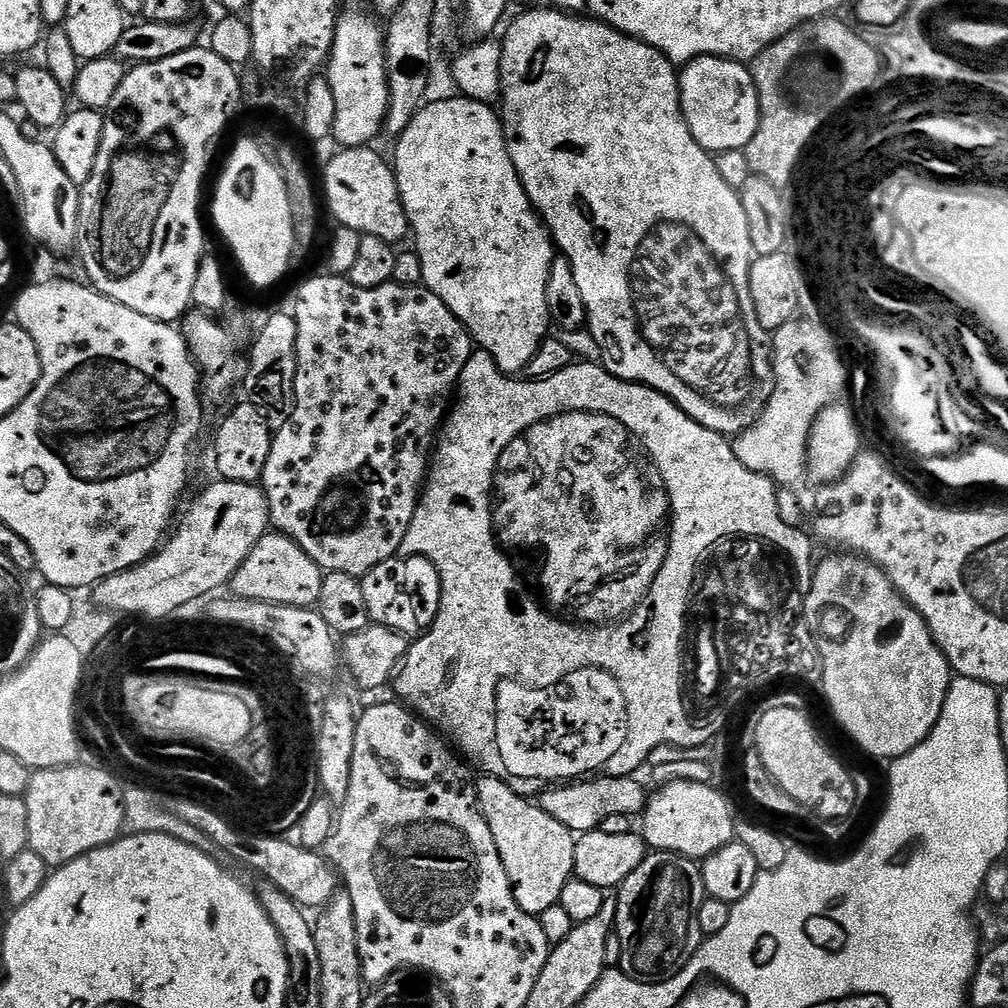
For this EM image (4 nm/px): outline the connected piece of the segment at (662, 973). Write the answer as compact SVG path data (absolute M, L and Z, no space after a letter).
M649 851L645 855L644 861L620 883L616 897L616 923L614 932L621 942L621 960L619 971L628 976L633 976L635 980L645 982L655 981L657 978L667 977L669 974L684 966L685 960L690 955L688 943L691 940L701 939L700 927L698 926L698 910L694 906L694 899L705 895L700 864L697 861L680 856L677 852L657 852Z

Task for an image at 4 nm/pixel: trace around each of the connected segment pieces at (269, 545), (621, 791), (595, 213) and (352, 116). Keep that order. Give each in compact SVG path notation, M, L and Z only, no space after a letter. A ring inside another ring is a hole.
M275 530L269 531L256 543L254 550L232 575L230 588L242 600L257 600L271 604L285 604L295 608L311 608L319 605L324 581L324 569L320 568L289 536Z
M597 775L595 778L580 778L575 782L564 782L559 786L545 787L539 793L538 803L542 811L550 814L554 822L562 822L574 834L594 832L606 818L614 814L639 817L648 802L649 793L632 776Z
M541 6L541 8L532 8L532 9L530 9L530 10L529 10L529 12L524 12L524 13L523 13L523 12L524 12L524 11L521 11L521 12L520 12L520 13L519 13L519 15L517 15L517 16L516 16L516 17L515 17L515 19L513 19L513 21L512 21L512 25L511 25L511 26L510 26L510 28L509 28L509 32L508 32L508 33L507 33L507 34L506 34L506 36L505 36L505 38L504 38L504 40L503 40L503 48L502 48L502 50L501 50L501 90L500 90L500 97L499 97L499 101L498 101L498 112L499 112L499 115L500 115L500 116L501 116L501 117L502 117L502 123L503 123L503 126L504 126L504 137L505 137L505 138L506 138L506 142L507 142L507 143L508 143L508 153L509 153L509 154L510 154L510 158L511 158L511 159L512 159L512 161L513 161L513 162L514 162L514 170L518 170L518 178L519 178L519 179L520 179L520 181L521 181L521 182L522 182L522 186L523 186L523 187L524 187L524 189L525 189L525 190L526 190L526 194L527 194L527 195L528 195L528 197L529 197L529 198L530 198L530 202L531 202L531 203L532 203L532 207L533 207L533 208L535 208L535 209L536 209L536 211L537 211L537 212L539 212L539 214L540 214L540 218L541 218L541 220L543 220L543 221L544 221L544 226L545 226L545 228L547 228L547 229L548 229L548 231L549 231L549 233L550 233L550 235L551 235L551 237L552 237L552 242L553 242L553 245L555 245L555 247L556 247L556 248L557 248L557 249L559 249L559 251L560 251L560 252L561 252L561 253L562 253L562 255L563 255L563 256L565 256L565 258L566 258L566 259L567 259L567 260L568 260L568 261L569 261L569 262L570 262L570 266L571 266L571 267L572 267L572 273L573 273L573 274L574 274L574 282L578 282L578 294L582 294L582 302L586 302L586 314L587 314L587 315L588 315L588 319L587 319L587 321L586 321L586 332L589 332L589 334L590 334L590 335L592 335L592 340L593 340L593 342L594 342L594 343L596 343L596 348L597 348L597 350L598 350L598 351L600 351L600 357L598 357L598 360L599 360L599 363L600 363L600 364L601 364L601 365L602 365L602 366L603 366L603 367L604 367L604 368L605 368L605 369L606 369L606 371L608 371L608 372L609 372L609 373L610 373L610 374L614 374L614 375L615 375L615 376L617 376L617 377L618 377L618 378L622 378L622 379L623 379L623 380L629 380L629 381L630 381L630 382L634 382L634 383L635 383L635 384L645 384L645 386L647 386L647 388L653 388L653 389L654 389L654 390L658 390L658 391L659 391L659 392L660 392L660 393L662 393L662 394L663 394L663 396L665 396L665 397L666 397L666 398L670 398L670 399L671 399L671 400L672 400L672 401L673 401L673 402L674 402L674 403L675 403L675 404L676 404L676 405L678 405L678 406L679 406L679 408L680 408L680 409L682 409L682 411L684 411L684 412L685 412L685 413L686 413L686 414L687 414L687 415L688 415L688 416L689 416L689 417L690 417L690 418L694 418L694 422L698 422L698 423L699 423L699 424L701 424L701 425L702 425L702 426L706 426L706 427L707 427L707 428L709 428L709 429L710 429L710 430L714 430L714 431L715 431L715 432L718 432L718 433L720 433L720 435L721 435L721 436L726 436L726 437L729 437L729 438L735 438L735 437L737 437L737 436L739 436L739 435L740 435L740 433L742 433L742 432L744 432L744 431L745 431L745 430L746 430L746 429L747 429L747 428L750 428L750 427L753 427L753 424L754 424L754 421L755 421L755 420L756 420L756 419L757 419L757 417L759 417L759 415L760 415L760 413L761 413L761 412L763 412L763 411L764 411L764 405L765 405L765 404L767 404L767 402L768 402L768 396L769 396L769 394L770 394L770 393L771 393L771 392L772 392L772 385L773 385L773 383L774 383L774 382L764 382L764 380L760 380L760 378L758 378L758 374L756 374L756 364L754 364L754 360L756 360L756 350L766 350L766 346L772 346L772 341L771 341L771 339L770 339L770 333L769 333L769 332L768 332L768 331L767 331L767 330L766 330L766 329L764 329L764 327L763 327L763 326L762 326L762 322L758 322L758 314L757 314L757 313L756 313L756 311L755 311L755 310L754 310L754 298L753 298L753 297L752 297L752 296L751 296L751 298L746 298L746 300L740 300L740 294L738 294L738 289L739 289L739 288L740 288L740 286L739 286L739 285L736 285L736 284L733 284L733 283L732 283L732 281L733 281L733 278L734 278L734 272L726 272L726 266L724 266L724 263L726 263L726 262L722 262L722 257L723 257L723 256L725 256L725 255L727 255L727 256L732 256L732 255L734 255L734 254L733 254L733 253L734 253L734 252L735 252L735 250L736 250L736 248L735 248L735 246L734 246L734 245L732 245L732 244L742 244L742 246L748 246L748 245L750 245L750 226L749 226L749 225L748 225L748 223L747 223L747 222L746 222L746 210L742 210L742 202L741 202L741 201L740 201L740 193L739 193L739 191L737 191L737 189L735 189L735 188L731 188L731 187L730 187L730 186L726 186L726 182L722 182L722 178L721 178L721 177L720 177L720 176L717 176L717 175L716 175L716 161L715 161L715 159L713 159L713 157L712 157L712 156L711 156L711 155L709 155L709 153L707 153L707 152L705 152L705 150L704 150L704 148L703 148L703 147L702 147L702 146L698 146L698 142L697 142L697 141L696 141L696 140L695 140L695 138L693 138L693 136L692 136L692 135L691 135L691 134L690 134L690 130L689 130L689 129L688 129L688 127L687 127L687 126L686 126L686 122L685 122L685 121L684 121L684 115L683 115L683 114L682 114L682 110L681 110L681 109L680 109L680 78L679 78L679 75L678 75L678 68L677 68L677 65L675 65L675 64L673 64L673 63L672 63L672 61L670 61L670 60L668 60L668 59L666 59L666 58L665 58L665 56L663 56L663 55L662 55L662 54L661 54L661 53L660 53L660 52L659 52L659 51L658 51L658 50L654 50L654 49L653 49L653 48L651 48L651 46L649 46L649 45L648 45L648 44L643 44L643 42L642 42L642 41L640 41L640 40L633 40L633 39L632 39L632 37L630 37L630 36L628 36L628 35L627 35L627 34L626 34L626 33L625 33L625 32L620 32L620 31L619 31L619 30L617 30L617 29L616 29L616 28L612 28L612 27L611 27L611 26L610 26L610 25L609 25L609 24L605 24L605 23L603 23L603 22L601 22L601 21L599 21L599 20L597 20L597 19L595 19L595 18L585 18L585 17L584 17L584 16L583 16L583 15L580 15L580 14L569 14L569 13L567 13L567 12L558 12L558 11L556 11L556 9L555 9L555 8L550 8L550 7L547 7L547 6ZM682 220L688 220L688 224L692 224L692 228L696 228L696 232L700 232L700 236L696 236L696 238L694 238L694 236L690 236L690 230L688 230L688 234L686 234L686 236L684 236L684 240L686 240L686 254L684 254L684 246L654 246L654 228L682 228Z
M348 8L339 13L336 33L332 43L332 55L326 65L326 79L334 90L334 126L331 139L340 143L341 149L362 148L373 143L372 139L382 132L388 112L388 72L385 64L385 33L376 25L368 12Z

